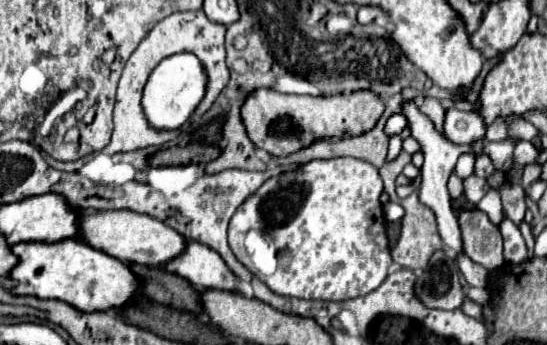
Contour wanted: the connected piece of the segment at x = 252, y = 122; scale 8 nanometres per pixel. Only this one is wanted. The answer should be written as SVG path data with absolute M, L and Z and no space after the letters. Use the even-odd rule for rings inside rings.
M256 89L246 97L240 109L240 117L244 121L248 139L258 149L268 151L270 155L286 157L298 151L300 147L310 145L318 137L358 135L362 131L368 131L376 125L382 111L384 111L382 99L368 89L338 93L330 97L286 95L286 93L276 93L272 89Z

